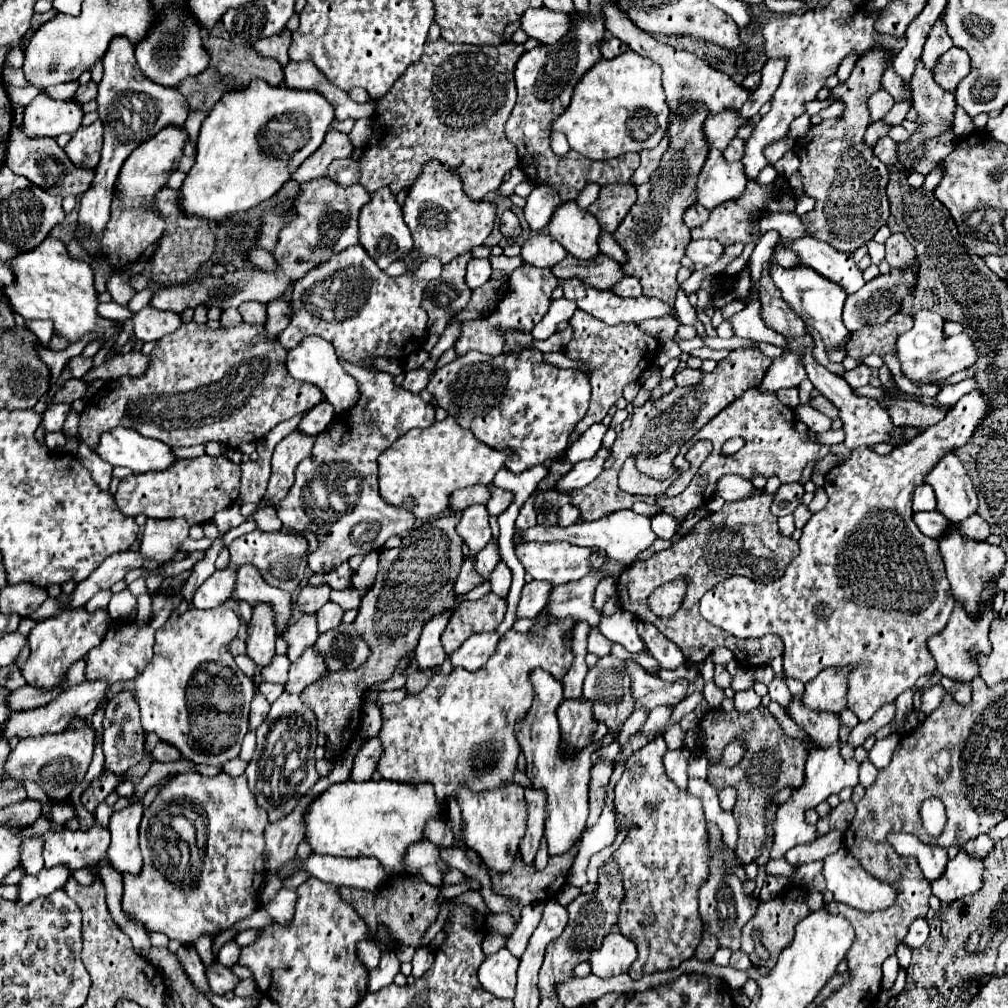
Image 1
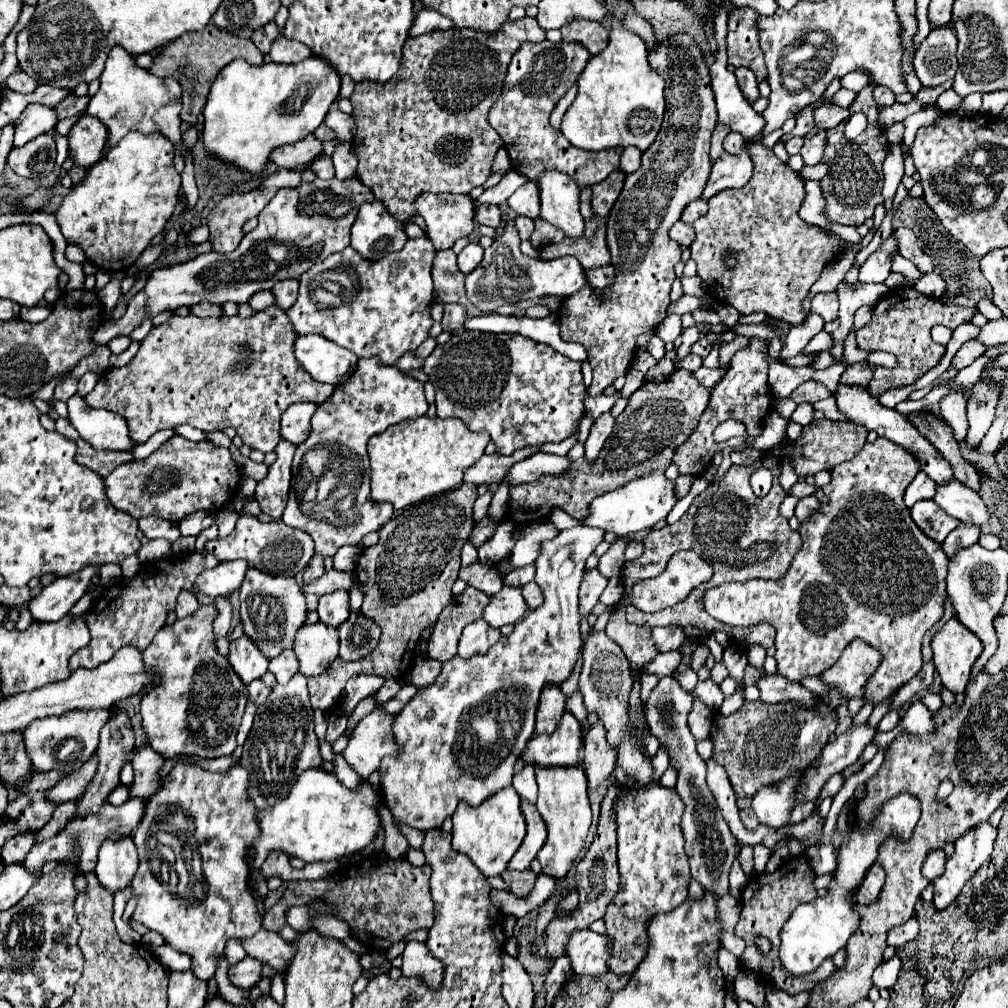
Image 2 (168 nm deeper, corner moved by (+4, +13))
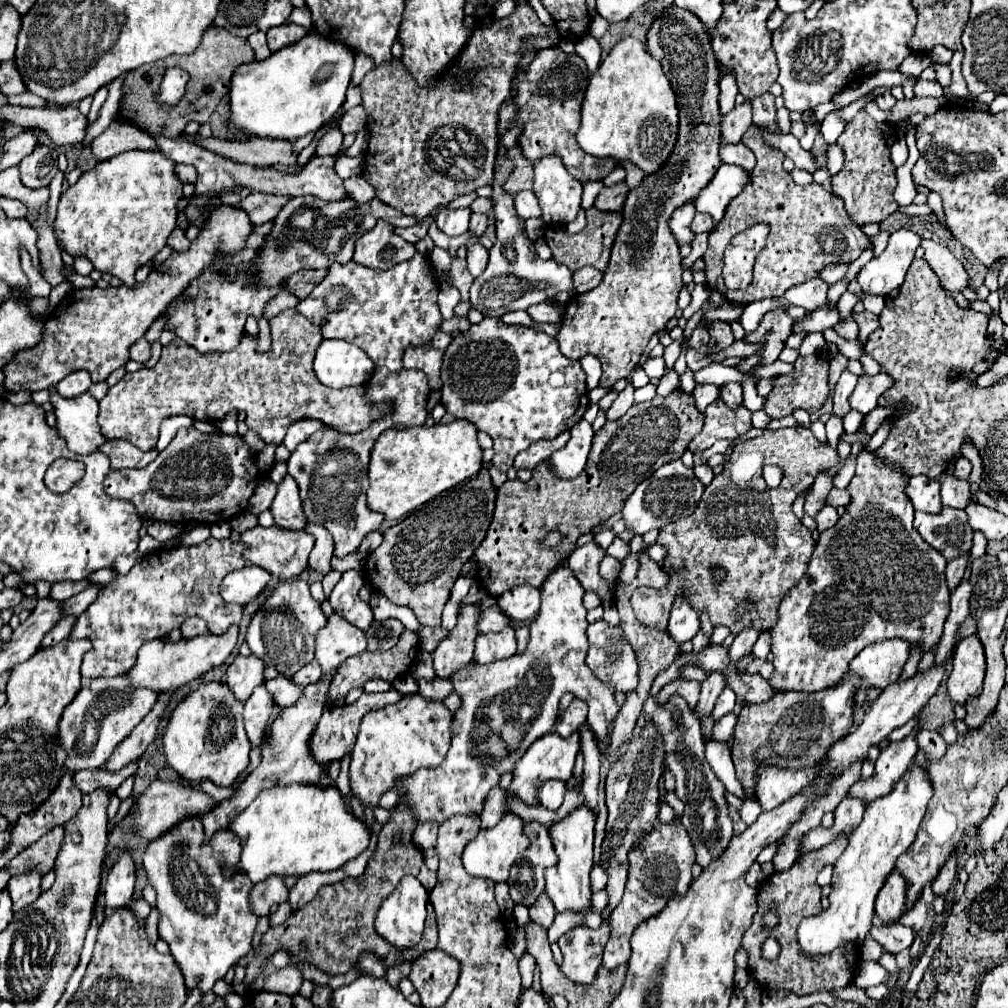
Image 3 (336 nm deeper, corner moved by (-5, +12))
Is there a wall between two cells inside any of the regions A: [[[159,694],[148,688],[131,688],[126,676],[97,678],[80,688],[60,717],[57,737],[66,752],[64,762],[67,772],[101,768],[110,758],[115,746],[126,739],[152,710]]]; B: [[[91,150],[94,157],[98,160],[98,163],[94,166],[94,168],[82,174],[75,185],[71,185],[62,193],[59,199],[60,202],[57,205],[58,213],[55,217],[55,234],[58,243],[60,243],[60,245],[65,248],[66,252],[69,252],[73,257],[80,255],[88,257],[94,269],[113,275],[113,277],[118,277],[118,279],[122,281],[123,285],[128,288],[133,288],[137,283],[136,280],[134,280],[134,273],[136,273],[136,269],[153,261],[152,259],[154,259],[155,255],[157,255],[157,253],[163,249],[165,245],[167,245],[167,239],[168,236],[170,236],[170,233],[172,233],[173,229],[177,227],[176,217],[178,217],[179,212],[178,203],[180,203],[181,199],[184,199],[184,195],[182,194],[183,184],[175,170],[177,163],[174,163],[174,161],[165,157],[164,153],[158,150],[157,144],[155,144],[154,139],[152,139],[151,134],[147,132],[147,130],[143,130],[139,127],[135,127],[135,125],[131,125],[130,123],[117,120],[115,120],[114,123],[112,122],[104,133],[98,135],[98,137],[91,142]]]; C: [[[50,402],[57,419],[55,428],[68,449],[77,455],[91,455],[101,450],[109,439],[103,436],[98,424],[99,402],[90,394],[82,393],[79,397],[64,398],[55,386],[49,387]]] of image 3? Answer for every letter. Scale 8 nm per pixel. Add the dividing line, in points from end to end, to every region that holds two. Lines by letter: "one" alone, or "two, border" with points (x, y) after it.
A: one
B: two, border (157, 150), (130, 149), (98, 162)
C: one

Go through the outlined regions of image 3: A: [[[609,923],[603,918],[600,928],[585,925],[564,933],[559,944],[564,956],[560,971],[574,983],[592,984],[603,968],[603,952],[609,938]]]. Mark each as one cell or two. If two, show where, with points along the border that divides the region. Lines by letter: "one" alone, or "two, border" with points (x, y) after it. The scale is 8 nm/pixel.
A: one

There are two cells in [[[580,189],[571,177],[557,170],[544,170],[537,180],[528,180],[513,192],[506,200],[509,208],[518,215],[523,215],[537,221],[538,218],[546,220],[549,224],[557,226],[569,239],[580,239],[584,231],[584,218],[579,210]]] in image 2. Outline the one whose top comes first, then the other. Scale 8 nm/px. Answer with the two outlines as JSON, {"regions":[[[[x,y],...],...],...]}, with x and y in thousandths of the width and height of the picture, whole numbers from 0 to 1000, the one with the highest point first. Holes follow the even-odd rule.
{"regions":[[[[540,169],[533,176],[532,182],[536,216],[553,224],[564,237],[575,237],[580,218],[574,208],[574,184],[553,169]]],[[[524,179],[502,198],[505,206],[514,213],[533,219],[536,216],[535,188],[530,179]]]]}

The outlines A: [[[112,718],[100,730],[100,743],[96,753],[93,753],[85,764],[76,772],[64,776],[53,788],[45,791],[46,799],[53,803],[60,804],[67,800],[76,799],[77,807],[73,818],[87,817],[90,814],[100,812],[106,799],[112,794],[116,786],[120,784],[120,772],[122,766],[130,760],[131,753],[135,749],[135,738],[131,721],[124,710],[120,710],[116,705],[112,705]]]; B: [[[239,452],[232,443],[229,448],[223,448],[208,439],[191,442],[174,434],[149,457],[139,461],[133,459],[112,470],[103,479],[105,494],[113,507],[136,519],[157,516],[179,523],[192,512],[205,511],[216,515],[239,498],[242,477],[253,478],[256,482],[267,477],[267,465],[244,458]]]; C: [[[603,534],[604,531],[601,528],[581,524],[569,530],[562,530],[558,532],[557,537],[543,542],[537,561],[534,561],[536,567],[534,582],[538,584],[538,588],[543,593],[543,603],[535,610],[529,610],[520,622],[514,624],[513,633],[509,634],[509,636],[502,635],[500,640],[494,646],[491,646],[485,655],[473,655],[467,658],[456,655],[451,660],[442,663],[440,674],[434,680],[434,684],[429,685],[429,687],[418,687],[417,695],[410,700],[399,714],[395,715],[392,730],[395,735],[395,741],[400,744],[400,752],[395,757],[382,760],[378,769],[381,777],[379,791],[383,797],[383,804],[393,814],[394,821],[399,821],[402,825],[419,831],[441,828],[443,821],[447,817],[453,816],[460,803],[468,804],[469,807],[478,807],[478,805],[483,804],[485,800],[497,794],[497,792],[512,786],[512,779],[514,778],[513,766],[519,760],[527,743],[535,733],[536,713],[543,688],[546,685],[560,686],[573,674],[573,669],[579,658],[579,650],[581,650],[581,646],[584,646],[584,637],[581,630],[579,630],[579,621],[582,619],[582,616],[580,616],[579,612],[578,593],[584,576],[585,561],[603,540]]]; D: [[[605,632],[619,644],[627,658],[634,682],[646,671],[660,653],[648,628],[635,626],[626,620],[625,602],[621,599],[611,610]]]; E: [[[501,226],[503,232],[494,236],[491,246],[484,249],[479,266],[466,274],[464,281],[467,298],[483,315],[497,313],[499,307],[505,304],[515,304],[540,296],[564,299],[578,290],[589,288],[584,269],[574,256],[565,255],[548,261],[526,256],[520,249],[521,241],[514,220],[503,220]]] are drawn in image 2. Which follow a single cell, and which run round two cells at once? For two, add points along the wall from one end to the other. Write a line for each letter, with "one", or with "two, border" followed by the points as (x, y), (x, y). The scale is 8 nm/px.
A: two, border (96, 752), (96, 771), (87, 787), (75, 798)
B: two, border (229, 448), (230, 454), (242, 476)
C: one
D: one
E: one

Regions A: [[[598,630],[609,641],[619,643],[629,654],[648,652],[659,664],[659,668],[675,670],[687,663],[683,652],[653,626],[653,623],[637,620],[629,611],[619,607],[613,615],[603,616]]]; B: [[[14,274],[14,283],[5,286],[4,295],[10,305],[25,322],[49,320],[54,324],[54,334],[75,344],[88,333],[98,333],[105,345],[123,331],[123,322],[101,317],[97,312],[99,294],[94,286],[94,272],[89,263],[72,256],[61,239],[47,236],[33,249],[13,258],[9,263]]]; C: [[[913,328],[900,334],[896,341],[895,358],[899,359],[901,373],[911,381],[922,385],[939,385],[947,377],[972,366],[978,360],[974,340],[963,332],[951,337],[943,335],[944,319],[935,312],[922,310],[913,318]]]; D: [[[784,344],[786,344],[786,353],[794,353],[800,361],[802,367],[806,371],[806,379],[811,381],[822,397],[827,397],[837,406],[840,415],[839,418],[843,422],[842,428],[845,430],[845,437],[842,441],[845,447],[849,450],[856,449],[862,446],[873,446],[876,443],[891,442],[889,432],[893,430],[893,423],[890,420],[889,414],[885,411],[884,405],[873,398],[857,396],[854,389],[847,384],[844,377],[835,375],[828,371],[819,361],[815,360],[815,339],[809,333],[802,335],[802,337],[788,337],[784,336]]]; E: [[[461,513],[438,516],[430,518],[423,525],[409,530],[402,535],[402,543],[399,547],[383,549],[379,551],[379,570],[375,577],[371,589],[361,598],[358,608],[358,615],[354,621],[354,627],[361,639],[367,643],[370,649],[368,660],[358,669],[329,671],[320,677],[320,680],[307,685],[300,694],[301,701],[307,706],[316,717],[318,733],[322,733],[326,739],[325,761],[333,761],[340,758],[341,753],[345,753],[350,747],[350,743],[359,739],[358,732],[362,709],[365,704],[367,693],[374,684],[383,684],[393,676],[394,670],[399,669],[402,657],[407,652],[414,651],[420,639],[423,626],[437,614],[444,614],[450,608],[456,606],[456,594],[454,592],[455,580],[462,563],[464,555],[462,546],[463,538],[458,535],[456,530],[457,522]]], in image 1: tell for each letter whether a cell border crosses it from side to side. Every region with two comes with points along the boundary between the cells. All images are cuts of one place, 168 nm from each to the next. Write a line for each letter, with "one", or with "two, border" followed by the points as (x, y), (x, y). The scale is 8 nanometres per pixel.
A: two, border (638, 620), (637, 631), (647, 651)
B: one
C: one
D: one
E: one

